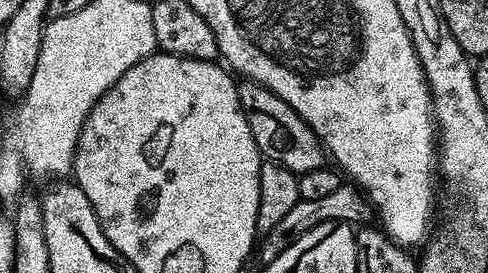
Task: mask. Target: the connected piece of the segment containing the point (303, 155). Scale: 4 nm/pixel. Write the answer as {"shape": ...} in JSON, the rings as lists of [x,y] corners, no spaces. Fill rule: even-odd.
{"shape":[[[251,81],[243,82],[238,88],[242,109],[247,112],[247,121],[253,131],[254,142],[265,148],[267,160],[288,167],[293,173],[303,175],[321,169],[328,159],[325,146],[306,121],[301,120],[283,100]]]}

